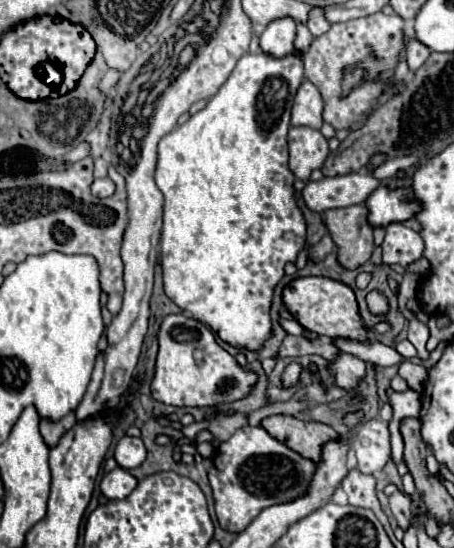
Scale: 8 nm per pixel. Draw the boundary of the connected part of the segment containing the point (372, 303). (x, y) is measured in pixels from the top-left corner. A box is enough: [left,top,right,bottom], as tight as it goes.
[365,291,389,317]

